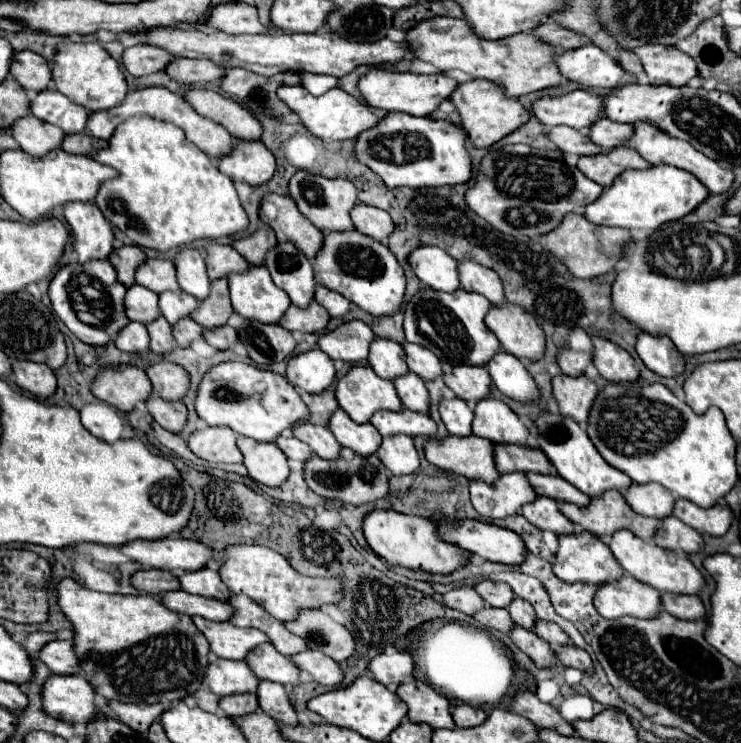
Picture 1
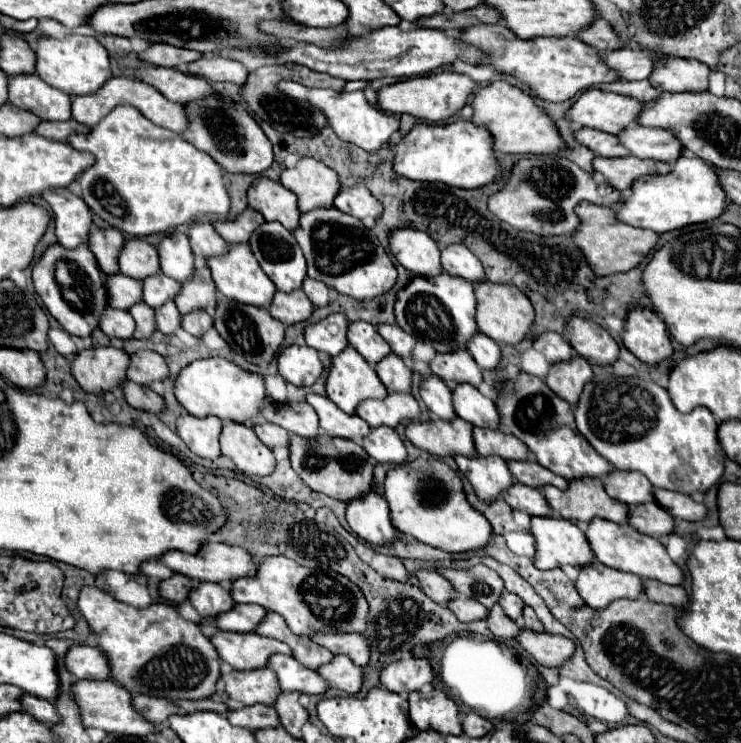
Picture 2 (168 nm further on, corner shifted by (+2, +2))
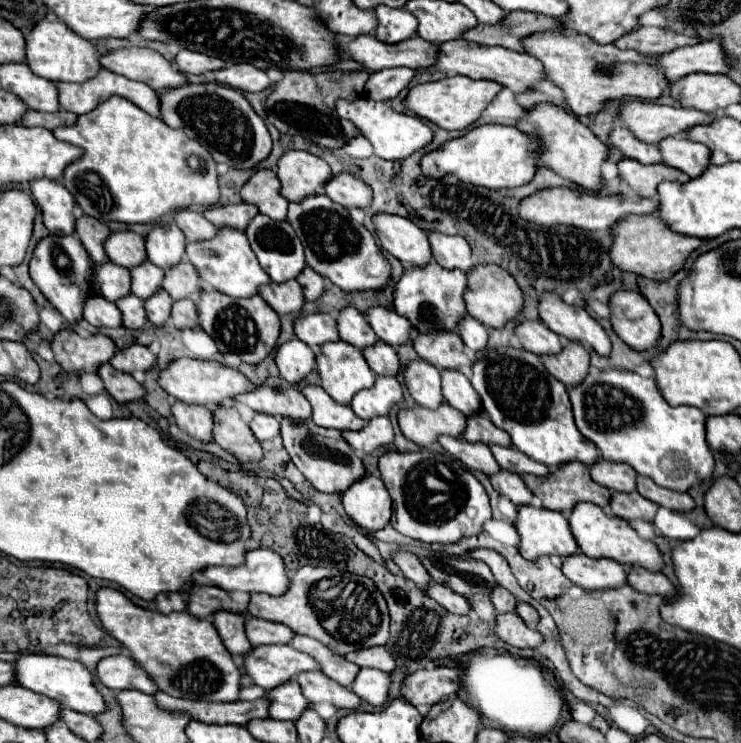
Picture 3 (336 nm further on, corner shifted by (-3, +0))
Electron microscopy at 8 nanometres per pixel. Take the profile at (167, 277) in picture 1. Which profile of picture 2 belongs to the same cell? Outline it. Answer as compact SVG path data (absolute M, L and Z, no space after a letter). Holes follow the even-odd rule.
M127 240L119 252L119 272L143 280L159 270L159 256L155 246L145 240Z

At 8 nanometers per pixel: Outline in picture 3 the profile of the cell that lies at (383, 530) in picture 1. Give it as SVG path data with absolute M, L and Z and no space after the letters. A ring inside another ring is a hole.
M364 476L364 480L342 492L342 504L354 524L368 534L382 530L392 516L390 494L376 476Z

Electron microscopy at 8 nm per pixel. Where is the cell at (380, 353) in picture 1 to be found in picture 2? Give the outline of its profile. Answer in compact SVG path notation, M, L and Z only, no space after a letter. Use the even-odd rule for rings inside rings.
M363 320L349 322L347 340L371 366L375 366L375 362L379 362L379 358L385 358L391 352L387 342L383 342L383 338L379 338L379 332L375 330L375 326L369 322L363 322Z

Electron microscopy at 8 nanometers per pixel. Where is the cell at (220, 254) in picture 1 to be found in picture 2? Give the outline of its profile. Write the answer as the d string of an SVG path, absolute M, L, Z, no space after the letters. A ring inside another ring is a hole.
M191 222L187 236L191 240L191 250L199 260L225 254L229 248L209 222Z

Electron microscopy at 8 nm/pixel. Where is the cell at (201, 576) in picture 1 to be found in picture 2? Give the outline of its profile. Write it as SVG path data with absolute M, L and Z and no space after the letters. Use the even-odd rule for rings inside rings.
M199 584L193 592L191 592L191 600L193 608L197 610L197 614L203 620L215 618L227 610L231 610L235 606L231 594L227 590L223 590L219 584Z

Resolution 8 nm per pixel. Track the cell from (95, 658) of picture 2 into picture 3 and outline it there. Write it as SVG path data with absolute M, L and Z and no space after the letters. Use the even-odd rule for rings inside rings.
M124 654L102 658L96 666L96 676L104 686L108 686L112 690L134 688L134 690L140 690L146 694L154 694L158 690L156 684L150 680L150 676L144 674L144 670L140 670L132 662L134 660L130 660Z

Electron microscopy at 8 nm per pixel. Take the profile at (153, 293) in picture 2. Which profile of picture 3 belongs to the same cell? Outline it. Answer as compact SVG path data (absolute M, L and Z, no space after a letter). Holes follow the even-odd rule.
M144 262L130 270L132 274L132 294L140 300L148 300L160 290L160 284L164 280L164 270L154 266L152 262Z

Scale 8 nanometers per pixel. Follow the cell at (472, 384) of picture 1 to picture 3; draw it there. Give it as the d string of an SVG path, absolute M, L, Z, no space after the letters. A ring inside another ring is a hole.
M438 332L438 334L420 334L414 342L414 350L418 356L438 370L464 370L472 368L472 360L466 356L466 346L454 332Z

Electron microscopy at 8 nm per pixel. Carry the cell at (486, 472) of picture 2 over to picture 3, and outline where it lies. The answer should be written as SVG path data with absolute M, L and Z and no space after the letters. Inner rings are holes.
M440 436L438 442L446 452L450 452L456 460L460 460L470 470L478 470L486 476L500 472L496 458L492 456L490 448L484 444L468 444L466 440L458 440L452 436Z

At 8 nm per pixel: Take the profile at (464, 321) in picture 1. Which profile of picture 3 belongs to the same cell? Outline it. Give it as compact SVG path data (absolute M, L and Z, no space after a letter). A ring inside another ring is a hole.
M430 262L428 268L410 268L394 286L394 310L400 316L408 318L410 324L422 334L456 332L460 320L468 314L464 304L466 288L466 272L440 268L440 264L436 262Z

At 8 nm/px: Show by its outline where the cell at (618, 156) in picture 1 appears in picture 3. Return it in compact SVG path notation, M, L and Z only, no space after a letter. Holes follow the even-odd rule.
M622 158L618 162L618 174L626 184L630 184L630 188L634 192L638 192L644 198L656 196L656 186L664 180L672 180L672 182L688 182L690 180L690 176L686 176L684 172L670 168L666 164L644 166L630 158Z

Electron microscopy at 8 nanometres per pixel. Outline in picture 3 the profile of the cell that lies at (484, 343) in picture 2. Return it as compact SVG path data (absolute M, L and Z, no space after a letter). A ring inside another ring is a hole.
M466 316L464 320L460 320L458 334L472 352L480 352L488 346L488 330L472 316Z

